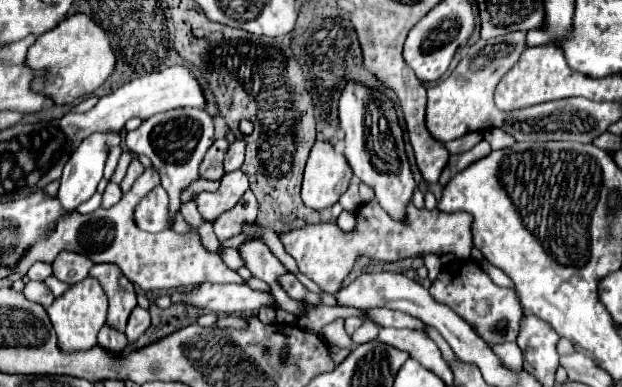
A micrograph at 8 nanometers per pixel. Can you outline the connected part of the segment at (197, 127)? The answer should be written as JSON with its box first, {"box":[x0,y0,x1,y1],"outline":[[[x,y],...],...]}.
{"box":[126,107,214,223],"outline":[[[190,107],[158,113],[146,119],[136,131],[130,131],[126,135],[126,147],[132,153],[144,153],[146,157],[150,157],[152,165],[158,169],[162,177],[162,187],[170,197],[170,205],[168,205],[170,223],[174,223],[176,213],[180,211],[182,191],[190,183],[200,179],[198,167],[200,167],[200,161],[204,159],[204,153],[212,145],[212,141],[214,141],[212,117],[204,109],[190,109]]]}

